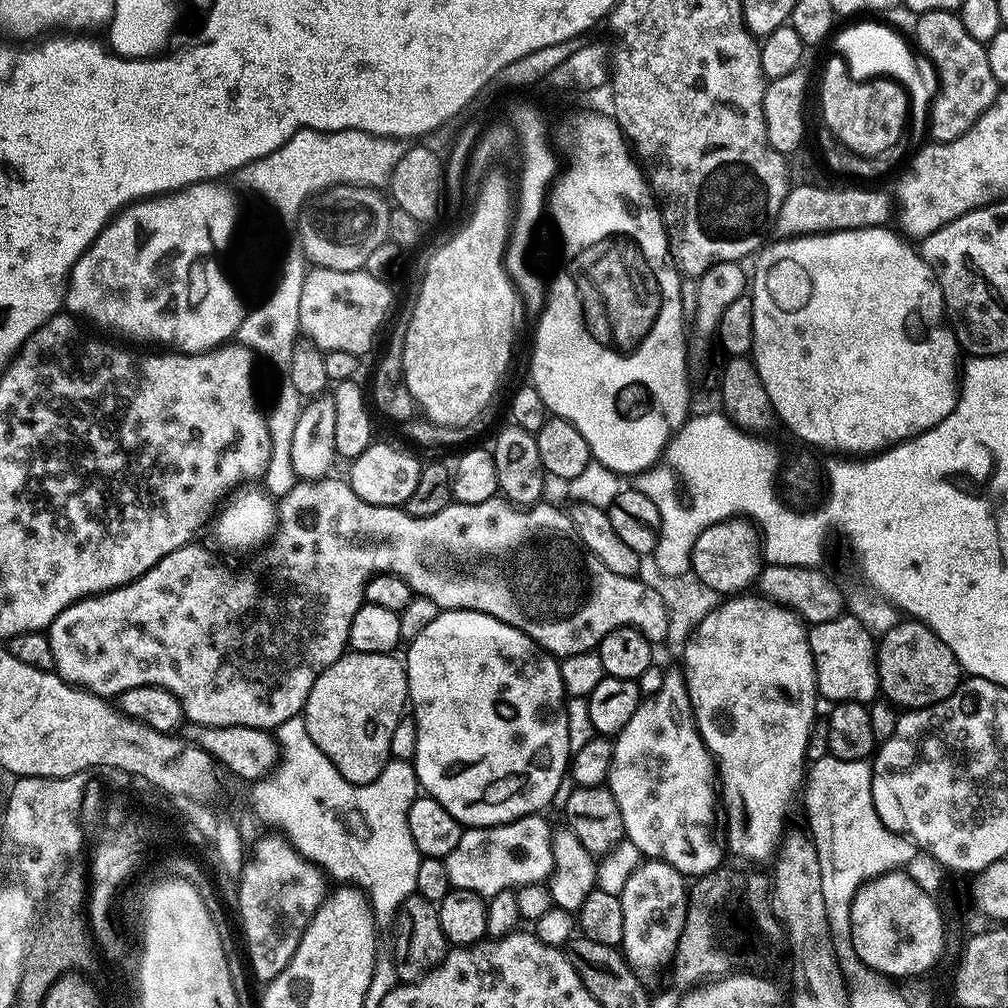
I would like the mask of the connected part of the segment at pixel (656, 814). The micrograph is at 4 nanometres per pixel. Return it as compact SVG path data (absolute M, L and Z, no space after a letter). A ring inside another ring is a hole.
M665 671L662 690L658 690L658 694L653 696L643 697L638 710L634 710L634 718L630 718L630 722L626 722L624 729L615 736L612 745L612 765L608 771L606 787L614 794L614 802L618 802L618 810L622 814L624 823L624 835L631 844L638 846L641 857L666 862L670 866L674 866L674 870L678 870L686 878L699 878L721 867L720 848L714 841L708 840L712 836L712 806L715 807L718 796L714 789L714 761L711 754L708 753L708 748L704 745L700 731L696 729L696 719L692 717L692 704L689 702L688 688L684 685L683 671Z

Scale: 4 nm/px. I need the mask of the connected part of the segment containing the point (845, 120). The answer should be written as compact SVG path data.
M832 54L830 55L828 61L824 64L824 73L820 76L820 112L824 115L824 125L823 127L827 129L827 131L833 132L836 137L846 145L850 150L854 150L858 154L866 154L869 156L870 154L882 154L882 150L890 150L890 146L894 146L895 144L900 144L902 138L900 135L905 135L906 125L910 120L910 97L908 93L897 83L895 79L892 78L879 78L879 79L869 79L869 80L855 80L851 77L851 74L848 73L848 68L846 62L840 55Z

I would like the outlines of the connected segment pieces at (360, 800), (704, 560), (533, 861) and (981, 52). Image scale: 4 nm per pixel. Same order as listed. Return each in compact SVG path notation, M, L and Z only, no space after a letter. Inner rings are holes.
M303 718L282 722L280 727L275 729L274 735L281 749L280 762L271 776L257 780L251 785L250 805L261 825L274 824L278 827L275 829L287 837L307 860L323 868L333 881L340 880L336 882L356 886L361 883L359 880L372 880L368 888L366 887L366 892L370 897L373 916L380 922L395 921L406 898L415 893L418 866L421 862L421 857L413 854L416 852L416 847L414 838L410 834L408 817L410 806L421 791L420 781L416 779L415 763L389 759L382 774L378 774L374 782L351 784L346 778L342 778L342 774L338 774L334 762L330 762L330 758L326 758L326 754L322 754L322 750L314 746L314 738L310 738L310 730L306 730L306 722ZM383 856L392 856L388 860L389 865L380 865Z
M747 519L723 520L696 533L690 572L719 594L743 593L747 589L744 587L757 579L761 569L762 538Z
M543 815L523 816L520 820L512 821L511 824L504 824L504 832L483 832L481 828L472 828L472 836L462 834L464 844L460 846L460 852L456 852L456 856L452 858L452 864L444 860L444 865L448 871L448 876L452 879L452 888L459 888L461 884L468 884L466 890L472 891L474 888L484 888L484 896L491 892L492 884L496 884L496 880L500 880L500 884L510 884L513 889L522 888L527 884L542 884L552 875L552 867L554 867L554 854L552 853L552 833L553 825L548 825L544 821Z
M930 10L919 13L916 20L914 44L928 55L927 63L935 69L938 91L931 103L926 128L937 144L948 144L962 138L996 101L998 85L990 74L990 62L986 62L986 47L978 42L962 26L956 12Z

